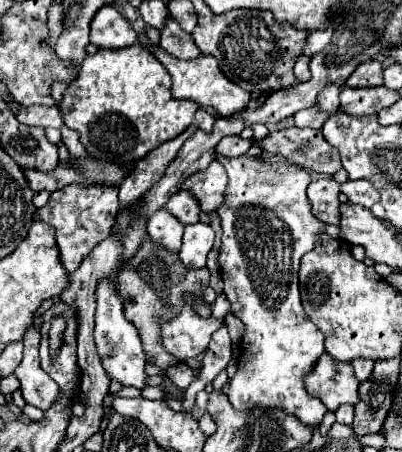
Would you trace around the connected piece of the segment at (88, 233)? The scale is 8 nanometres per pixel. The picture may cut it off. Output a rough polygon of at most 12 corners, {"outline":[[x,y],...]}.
{"outline":[[115,187],[51,193],[35,221],[55,227],[61,265],[73,273],[111,233]]}

